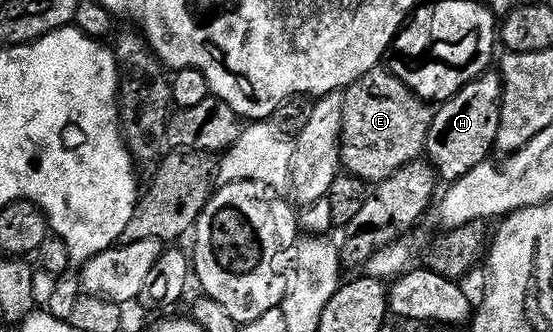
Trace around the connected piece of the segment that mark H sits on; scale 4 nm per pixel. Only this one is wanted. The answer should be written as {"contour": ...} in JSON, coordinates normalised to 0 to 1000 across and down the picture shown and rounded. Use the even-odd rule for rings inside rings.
{"contour":[[[886,211],[852,244],[790,328],[770,416],[770,473],[796,539],[808,554],[839,536],[877,488],[897,443],[908,331],[910,247],[904,220]]]}

